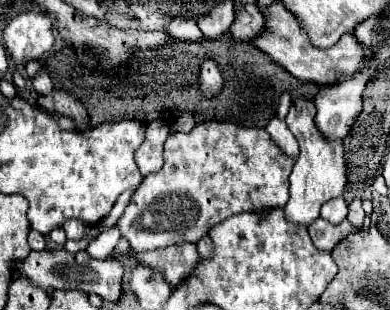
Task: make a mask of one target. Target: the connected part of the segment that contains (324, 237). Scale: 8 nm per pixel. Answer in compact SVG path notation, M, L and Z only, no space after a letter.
M316 219L310 227L308 227L308 233L310 233L310 239L314 241L314 245L320 249L320 251L332 251L334 245L344 239L350 231L356 231L350 221L346 219L344 223L338 223L338 225L332 225L324 219Z

